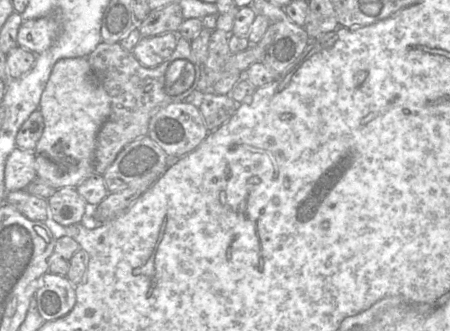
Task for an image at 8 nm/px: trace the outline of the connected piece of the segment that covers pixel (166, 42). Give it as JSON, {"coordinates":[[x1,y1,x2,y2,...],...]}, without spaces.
{"coordinates":[[178,31,153,37,141,37,132,53,144,67,155,68,171,57,178,37]]}

